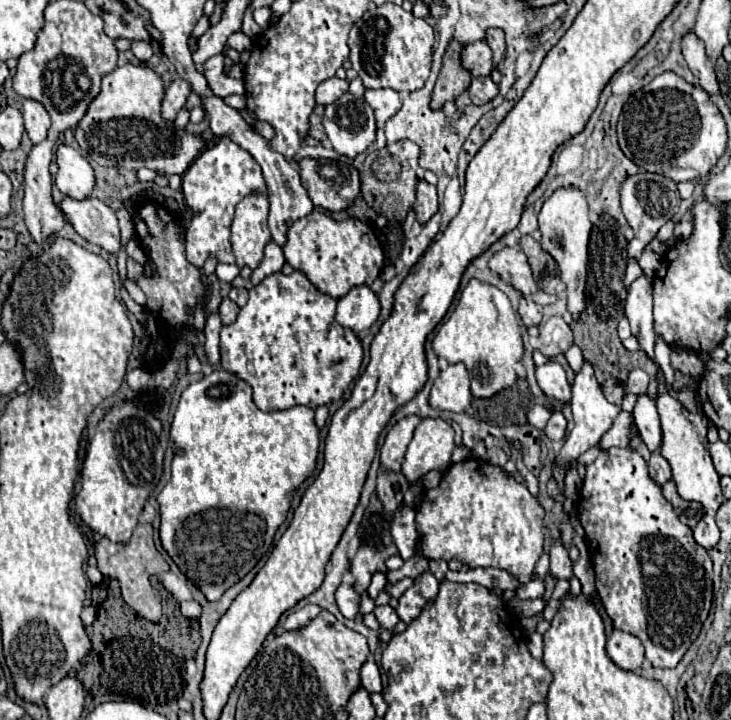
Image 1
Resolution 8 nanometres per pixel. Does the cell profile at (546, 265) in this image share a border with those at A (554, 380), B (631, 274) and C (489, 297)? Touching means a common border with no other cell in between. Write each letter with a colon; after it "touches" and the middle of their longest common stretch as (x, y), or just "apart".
A: apart
B: apart
C: apart

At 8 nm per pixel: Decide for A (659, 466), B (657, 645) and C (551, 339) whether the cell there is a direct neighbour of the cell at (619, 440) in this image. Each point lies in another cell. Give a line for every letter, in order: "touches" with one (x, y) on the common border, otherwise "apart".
A: apart
B: touches (616, 446)
C: apart

